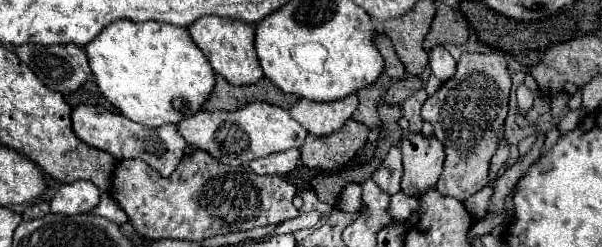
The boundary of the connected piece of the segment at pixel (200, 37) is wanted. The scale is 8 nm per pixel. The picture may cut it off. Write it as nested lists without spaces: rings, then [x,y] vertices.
[[[200,17],[188,27],[190,37],[200,47],[200,51],[210,61],[212,69],[222,75],[232,85],[250,85],[262,77],[262,67],[258,65],[258,57],[254,51],[254,27],[248,23],[242,23],[238,19],[224,19],[224,17]]]

